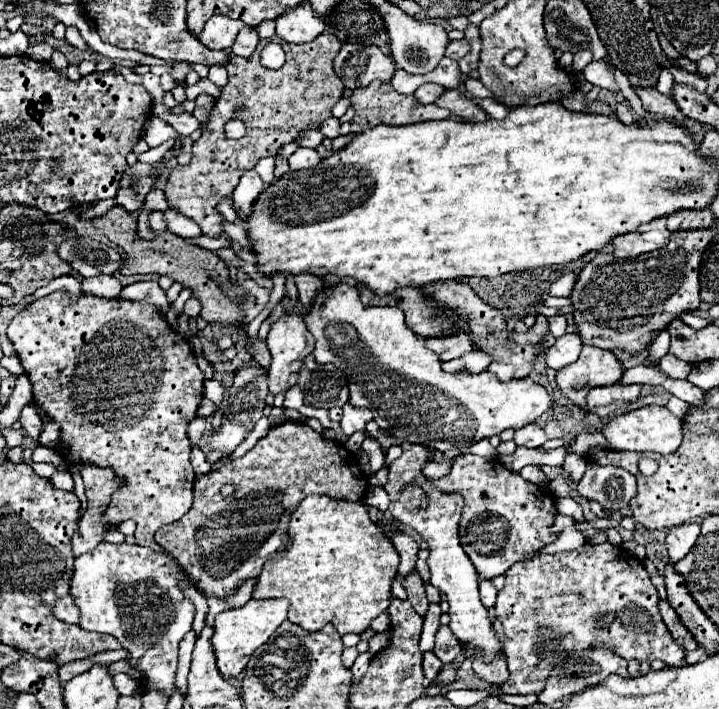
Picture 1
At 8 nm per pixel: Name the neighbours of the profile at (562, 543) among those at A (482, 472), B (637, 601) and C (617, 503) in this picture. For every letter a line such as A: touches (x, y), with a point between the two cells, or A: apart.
A: touches (546, 545)
B: touches (562, 551)
C: apart

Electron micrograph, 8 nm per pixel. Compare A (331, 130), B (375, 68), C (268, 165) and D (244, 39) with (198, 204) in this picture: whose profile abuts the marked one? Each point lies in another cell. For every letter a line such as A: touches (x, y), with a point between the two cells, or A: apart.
A: touches (323, 121)
B: touches (335, 71)
C: touches (261, 158)
D: touches (249, 55)

